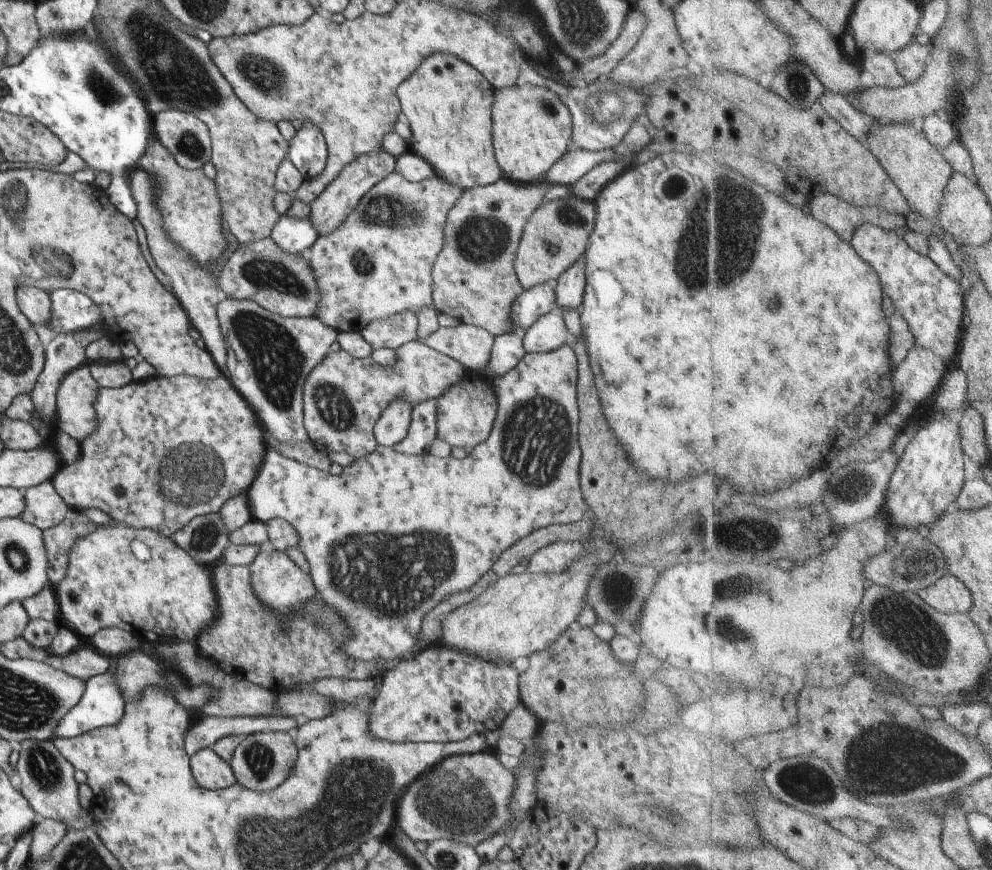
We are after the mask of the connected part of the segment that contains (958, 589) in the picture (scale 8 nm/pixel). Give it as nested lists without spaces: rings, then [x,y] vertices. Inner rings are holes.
[[[950,574],[919,594],[927,604],[944,613],[968,613],[974,606],[974,596],[968,584]]]

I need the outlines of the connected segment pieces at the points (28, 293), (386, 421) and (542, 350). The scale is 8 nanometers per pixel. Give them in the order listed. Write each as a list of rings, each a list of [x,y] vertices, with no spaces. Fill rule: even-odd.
[[[22,283],[15,291],[17,306],[21,315],[30,323],[44,325],[51,313],[50,294],[37,287]]]
[[[403,399],[392,402],[374,426],[376,443],[384,447],[394,447],[404,440],[411,425],[411,410],[412,406]]]
[[[558,311],[542,316],[521,334],[526,353],[545,354],[570,342],[570,334]]]

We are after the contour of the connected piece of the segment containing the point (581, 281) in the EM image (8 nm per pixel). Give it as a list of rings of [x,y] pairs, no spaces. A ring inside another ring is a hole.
[[[582,254],[558,279],[554,282],[558,310],[580,309],[587,279],[585,276],[586,254]]]

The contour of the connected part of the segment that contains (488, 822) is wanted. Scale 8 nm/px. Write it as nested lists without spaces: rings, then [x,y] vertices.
[[[480,752],[455,755],[435,765],[408,786],[396,805],[394,821],[414,842],[428,843],[447,838],[453,842],[462,842],[467,846],[475,847],[477,843],[491,837],[501,828],[508,827],[509,832],[512,833],[515,826],[520,825],[522,819],[516,819],[509,814],[514,790],[515,777],[492,754]]]

